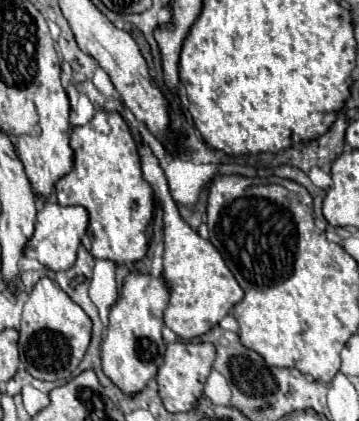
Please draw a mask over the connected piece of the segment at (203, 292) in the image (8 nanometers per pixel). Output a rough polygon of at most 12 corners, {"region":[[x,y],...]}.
{"region":[[146,144],[144,180],[164,208],[164,322],[206,334],[244,292],[186,224]]}

